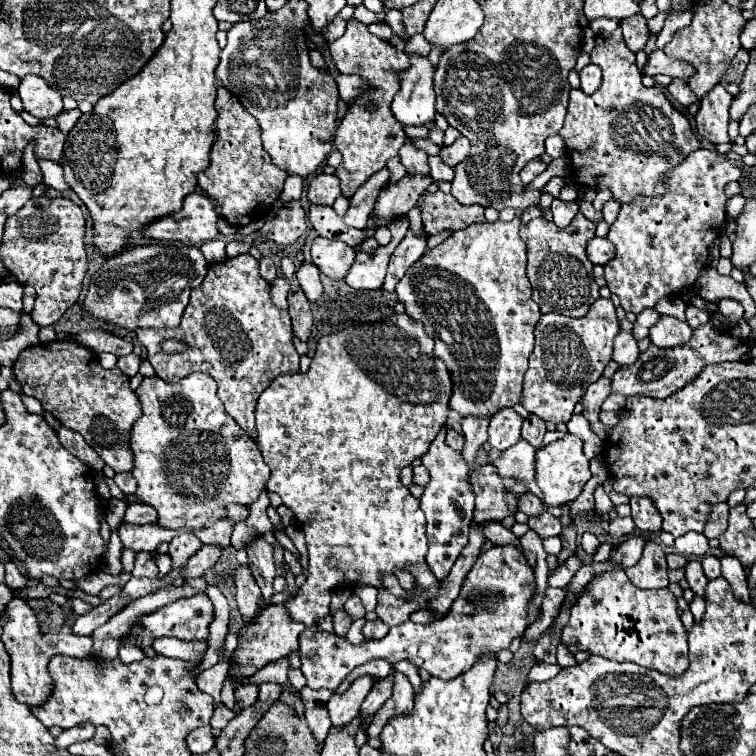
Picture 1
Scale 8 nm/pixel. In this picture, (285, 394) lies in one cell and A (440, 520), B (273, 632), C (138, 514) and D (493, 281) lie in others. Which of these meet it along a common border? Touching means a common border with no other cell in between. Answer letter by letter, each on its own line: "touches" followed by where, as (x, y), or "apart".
A: touches (427, 543)
B: touches (291, 616)
C: apart
D: touches (434, 355)

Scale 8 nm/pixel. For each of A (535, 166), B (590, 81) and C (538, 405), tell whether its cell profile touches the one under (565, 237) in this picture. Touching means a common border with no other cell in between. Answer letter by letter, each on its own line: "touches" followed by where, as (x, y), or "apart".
A: apart
B: apart
C: touches (570, 315)

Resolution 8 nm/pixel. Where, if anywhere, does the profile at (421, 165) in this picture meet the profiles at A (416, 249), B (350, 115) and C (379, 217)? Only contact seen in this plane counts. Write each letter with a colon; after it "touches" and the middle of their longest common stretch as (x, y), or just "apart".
A: apart
B: touches (401, 146)
C: touches (417, 174)

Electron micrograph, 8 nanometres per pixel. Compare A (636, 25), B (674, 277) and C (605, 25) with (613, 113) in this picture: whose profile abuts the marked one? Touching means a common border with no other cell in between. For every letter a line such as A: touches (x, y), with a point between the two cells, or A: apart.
A: touches (624, 40)
B: touches (662, 180)
C: touches (607, 32)

